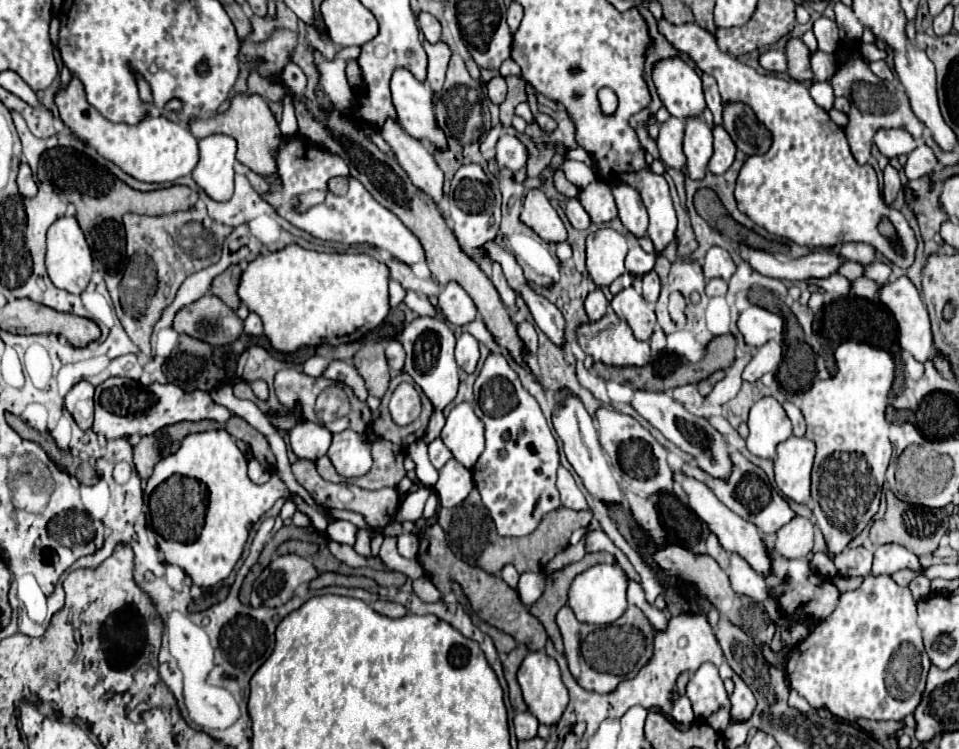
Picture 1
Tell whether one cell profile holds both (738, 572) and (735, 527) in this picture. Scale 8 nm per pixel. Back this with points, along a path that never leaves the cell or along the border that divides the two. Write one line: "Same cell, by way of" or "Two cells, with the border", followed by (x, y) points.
Two cells, with the border (730, 554), (738, 553), (759, 575), (763, 576)

